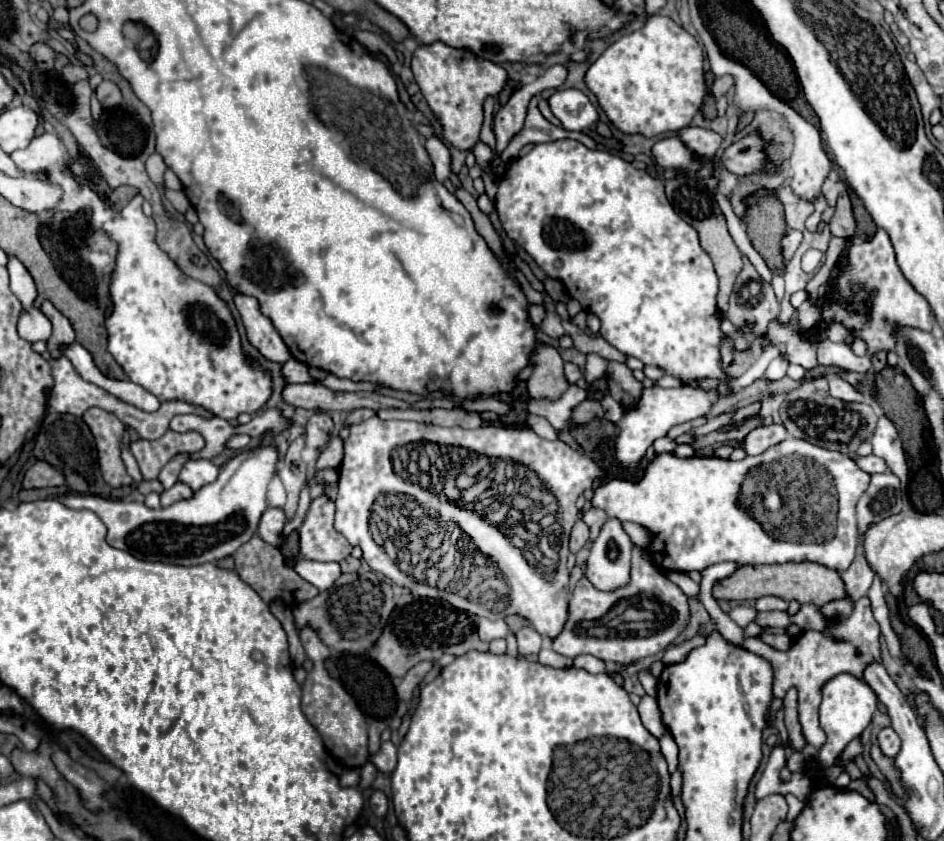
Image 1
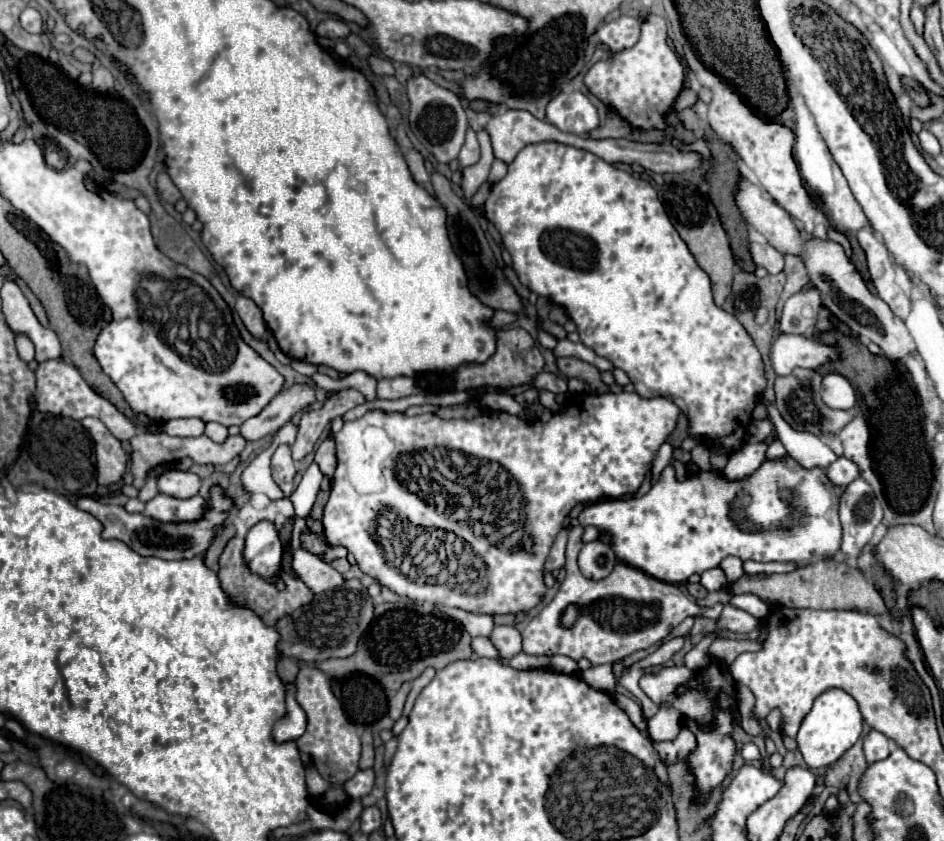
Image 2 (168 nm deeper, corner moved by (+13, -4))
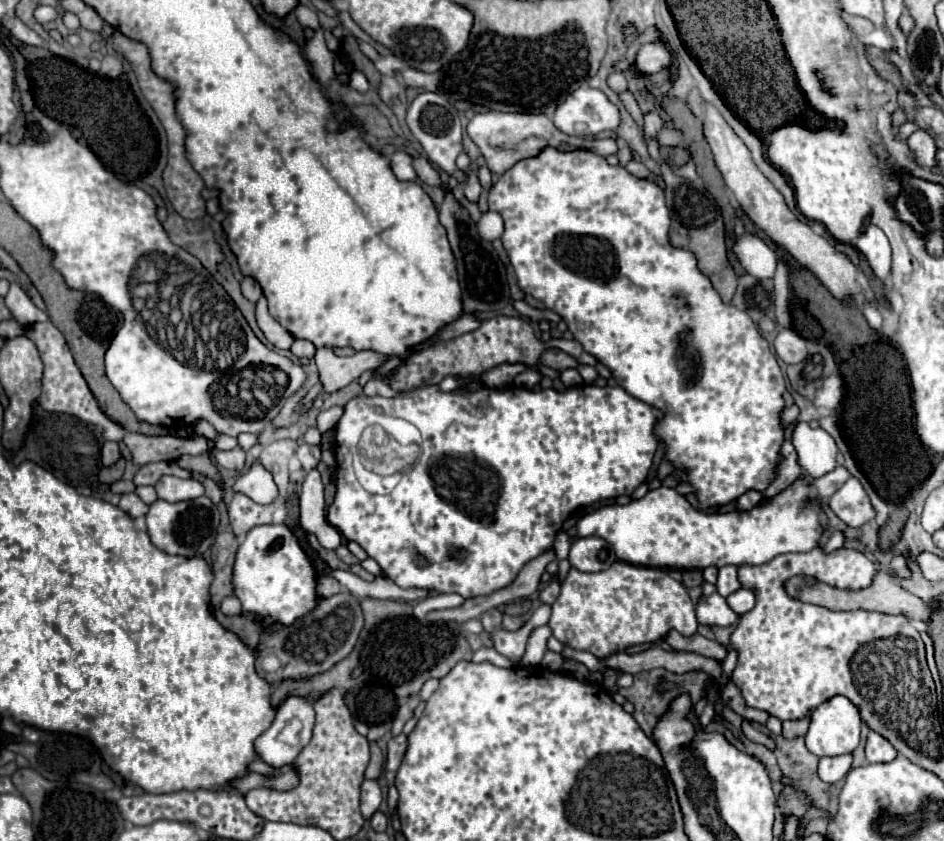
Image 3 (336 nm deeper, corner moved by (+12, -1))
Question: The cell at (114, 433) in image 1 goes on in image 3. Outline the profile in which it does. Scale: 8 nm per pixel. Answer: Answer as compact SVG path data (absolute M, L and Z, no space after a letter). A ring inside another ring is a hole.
M105 442L103 450L101 450L101 462L103 462L103 466L115 464L119 458L121 458L121 452L119 452L117 442Z

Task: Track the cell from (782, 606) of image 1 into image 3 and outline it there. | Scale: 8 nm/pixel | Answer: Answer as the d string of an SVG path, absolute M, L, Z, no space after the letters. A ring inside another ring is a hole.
M741 588L741 590L737 590L737 592L733 592L733 594L727 596L727 604L729 604L729 608L733 612L737 612L741 616L741 614L745 614L745 612L749 612L753 608L755 596L753 596L751 590Z

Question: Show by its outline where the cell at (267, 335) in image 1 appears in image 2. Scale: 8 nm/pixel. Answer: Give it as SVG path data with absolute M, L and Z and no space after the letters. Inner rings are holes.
M240 295L240 297L236 299L236 311L238 311L240 319L244 321L246 329L248 329L258 341L266 343L266 341L268 341L268 329L266 329L266 323L264 323L264 319L262 319L262 313L260 313L258 305L256 305L252 299Z

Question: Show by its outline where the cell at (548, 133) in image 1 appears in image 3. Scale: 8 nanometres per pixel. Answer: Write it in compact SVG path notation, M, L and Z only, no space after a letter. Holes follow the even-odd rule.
M507 112L475 114L467 124L467 134L477 144L477 148L481 150L481 154L487 162L487 168L493 174L507 172L517 162L537 156L547 146L553 146L561 152L591 150L591 152L601 154L601 156L617 154L615 140L595 140L595 138L579 138L579 136L563 134L561 130L555 128L555 124L545 114L507 114Z

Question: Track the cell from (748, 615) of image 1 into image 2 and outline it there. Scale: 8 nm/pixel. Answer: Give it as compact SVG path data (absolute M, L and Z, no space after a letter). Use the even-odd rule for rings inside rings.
M570 527L566 549L566 579L562 581L556 597L526 625L522 631L524 653L528 655L566 655L574 661L586 657L592 665L604 665L618 661L634 651L642 651L662 641L672 627L680 625L686 617L702 616L712 620L720 617L723 606L717 603L701 607L692 603L676 585L652 579L644 571L618 563L614 571L600 581L590 581L580 575L576 565L578 539L582 539L584 527ZM568 605L580 609L572 627L564 629L560 617Z

